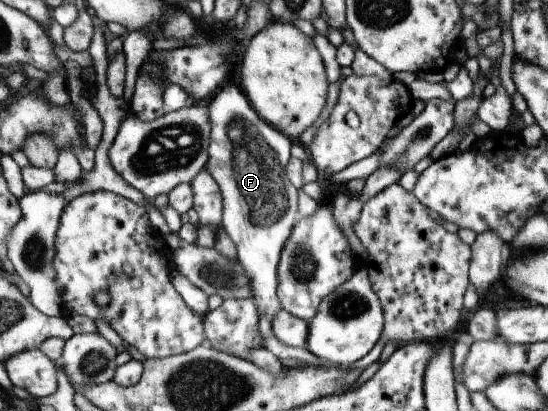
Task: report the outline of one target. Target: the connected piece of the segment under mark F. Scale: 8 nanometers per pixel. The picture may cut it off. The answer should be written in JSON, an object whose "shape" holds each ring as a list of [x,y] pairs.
{"shape":[[[227,86],[225,90],[221,90],[209,98],[206,103],[209,105],[212,128],[209,162],[206,168],[219,183],[221,194],[223,194],[223,226],[237,245],[237,257],[251,278],[251,288],[255,292],[253,299],[257,304],[258,311],[273,319],[282,308],[278,295],[278,266],[283,248],[287,246],[287,240],[294,233],[299,219],[297,213],[298,188],[291,182],[286,170],[294,140],[264,121],[242,88]]]}

